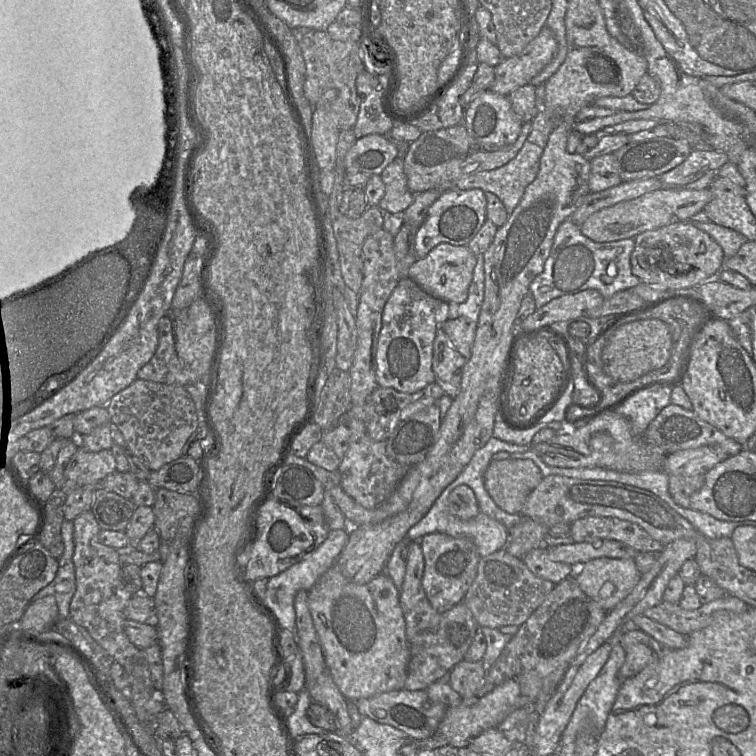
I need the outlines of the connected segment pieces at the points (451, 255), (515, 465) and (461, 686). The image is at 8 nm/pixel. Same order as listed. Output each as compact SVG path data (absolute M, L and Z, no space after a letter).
M440 243L426 257L418 259L409 268L408 276L427 293L446 302L462 303L468 297L477 256L467 246Z
M492 459L484 473L484 486L498 507L510 514L521 514L527 497L543 477L530 459Z
M462 660L450 671L449 685L462 698L470 698L482 686L487 671L483 661Z

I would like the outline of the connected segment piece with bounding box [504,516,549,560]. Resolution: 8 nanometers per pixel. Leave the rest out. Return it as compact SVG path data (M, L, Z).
M524 517L509 530L508 542L504 549L512 556L523 559L530 551L544 546L549 528L531 518Z

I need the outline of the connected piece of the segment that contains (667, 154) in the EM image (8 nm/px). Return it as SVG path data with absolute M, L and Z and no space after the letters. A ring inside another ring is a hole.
M669 136L657 137L642 142L628 142L614 152L622 182L660 177L675 168L692 151L682 139Z

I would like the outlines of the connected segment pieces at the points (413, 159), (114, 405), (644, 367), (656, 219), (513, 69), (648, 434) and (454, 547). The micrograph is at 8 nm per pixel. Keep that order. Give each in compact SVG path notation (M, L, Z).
M531 122L522 124L517 140L496 150L486 150L469 135L465 125L422 132L417 140L409 144L404 157L404 172L408 188L415 194L435 189L446 191L454 189L456 182L473 173L489 171L507 164L520 151L532 129Z
M136 379L114 395L106 406L112 428L117 428L126 442L126 451L138 457L150 470L159 470L184 455L184 446L197 430L199 421L195 403L184 386Z
M623 319L603 347L601 359L604 372L619 382L631 382L663 367L670 358L672 335L669 326L659 319Z
M664 188L646 193L632 200L622 201L590 215L580 226L582 234L595 242L612 242L635 238L638 234L656 230L675 222L690 221L710 200L710 190Z
M544 26L538 36L521 53L506 57L503 62L494 67L494 81L490 90L497 94L508 96L515 89L530 83L531 79L539 74L553 59L557 49L558 44L552 30L548 26Z
M672 403L664 407L648 425L643 433L643 438L648 444L660 448L666 455L679 450L695 449L703 446L719 448L728 457L734 456L743 450L740 443L702 420L693 410L687 410Z
M431 533L425 535L419 543L425 561L422 586L432 607L442 613L463 601L477 575L481 556L467 537L455 538L443 533Z

